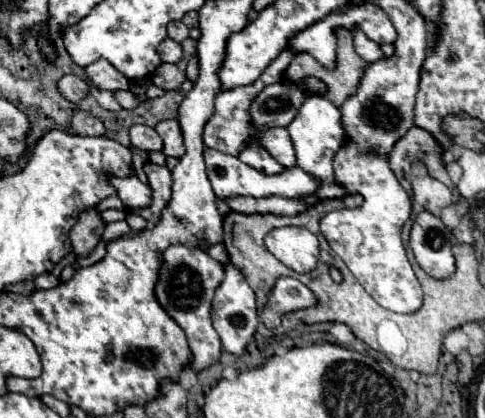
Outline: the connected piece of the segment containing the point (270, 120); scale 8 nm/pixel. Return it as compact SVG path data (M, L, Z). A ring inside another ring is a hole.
M303 78L303 82L275 82L261 90L251 104L253 124L259 130L269 126L289 126L291 118L299 112L299 106L309 96L323 96L327 86L319 78Z

